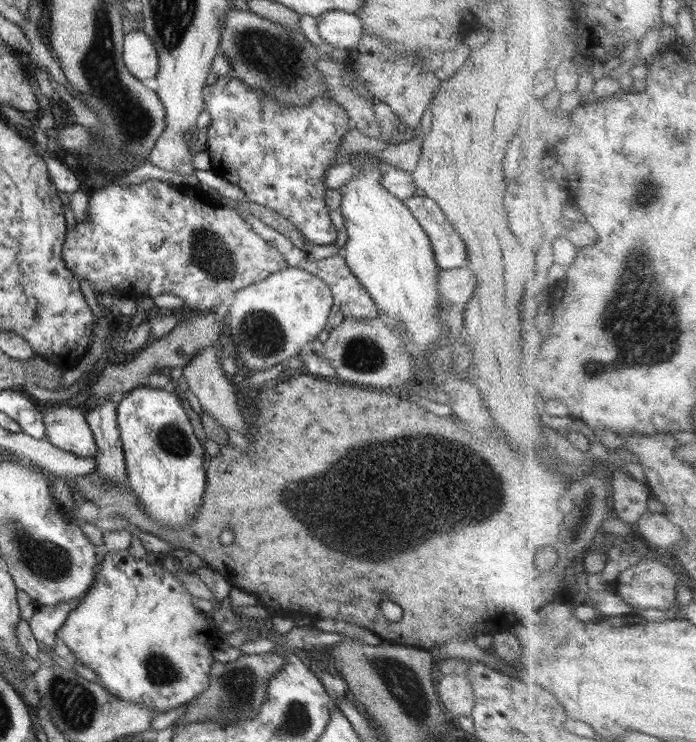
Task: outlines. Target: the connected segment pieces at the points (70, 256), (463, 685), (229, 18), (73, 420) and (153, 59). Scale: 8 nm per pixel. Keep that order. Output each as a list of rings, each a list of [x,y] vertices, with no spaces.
[[[146,180],[140,184],[130,184],[130,186],[120,186],[112,184],[106,190],[98,190],[96,194],[90,196],[90,206],[87,208],[87,219],[82,222],[76,222],[76,226],[70,230],[67,228],[66,238],[62,250],[62,259],[66,267],[78,277],[78,280],[87,279],[92,289],[98,291],[110,291],[110,288],[116,287],[122,295],[133,295],[134,298],[155,297],[159,294],[170,293],[178,298],[182,298],[183,304],[189,306],[191,311],[203,312],[210,309],[221,311],[223,300],[230,295],[236,294],[240,288],[246,288],[250,284],[256,284],[264,278],[268,278],[274,272],[278,272],[287,267],[286,260],[282,254],[269,242],[266,242],[251,226],[244,220],[243,216],[236,209],[228,208],[220,204],[218,200],[212,198],[198,186],[188,187],[173,186],[170,183],[160,182],[158,180]]]
[[[444,675],[438,680],[436,691],[448,714],[468,717],[476,705],[474,689],[464,675]]]
[[[232,5],[222,20],[222,38],[218,53],[224,53],[232,65],[233,76],[246,86],[272,95],[282,105],[304,105],[314,97],[330,98],[328,88],[322,84],[316,63],[320,51],[298,30],[284,28],[252,11]]]
[[[75,404],[45,406],[43,421],[46,440],[56,448],[86,458],[92,458],[98,452],[94,433],[86,423],[84,412]]]
[[[144,31],[125,33],[122,56],[127,69],[141,81],[158,74],[158,51]]]

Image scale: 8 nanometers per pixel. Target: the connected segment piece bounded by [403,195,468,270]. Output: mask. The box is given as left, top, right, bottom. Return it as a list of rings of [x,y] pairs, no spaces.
[[[425,195],[406,198],[403,203],[422,225],[432,243],[435,260],[441,270],[467,267],[468,251],[462,236],[448,222],[444,211]]]

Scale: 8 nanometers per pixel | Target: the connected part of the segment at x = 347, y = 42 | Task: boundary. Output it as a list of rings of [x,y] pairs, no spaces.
[[[323,12],[318,17],[318,32],[322,40],[340,50],[351,49],[358,45],[364,23],[358,15],[350,12]]]

